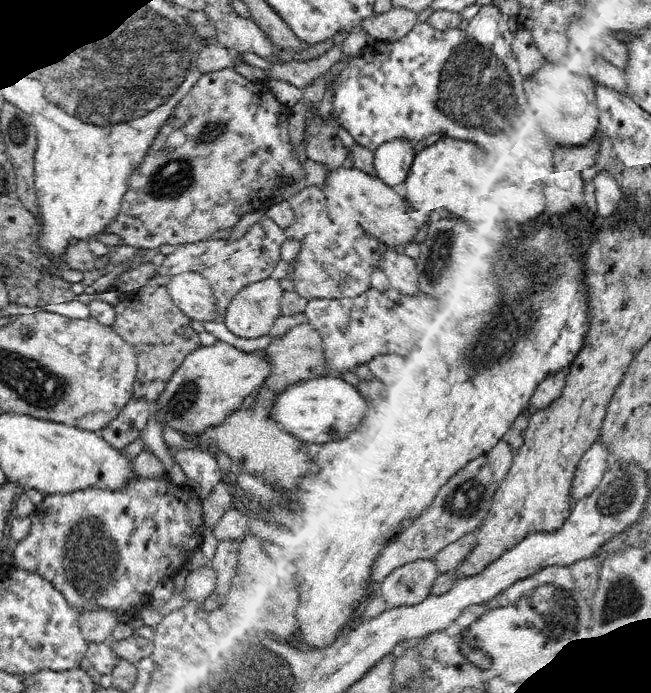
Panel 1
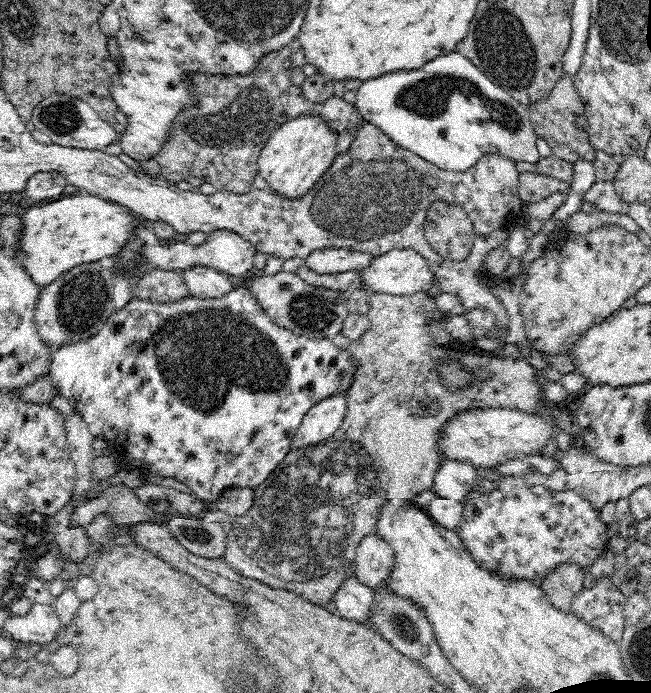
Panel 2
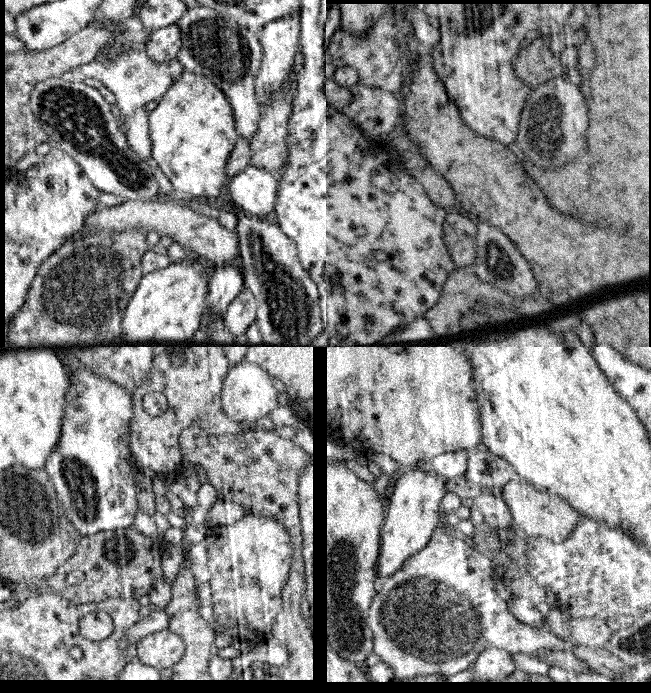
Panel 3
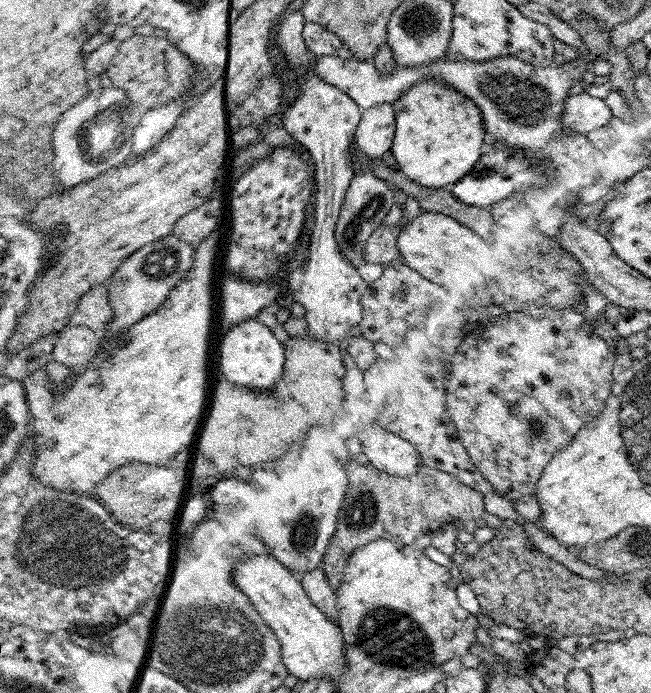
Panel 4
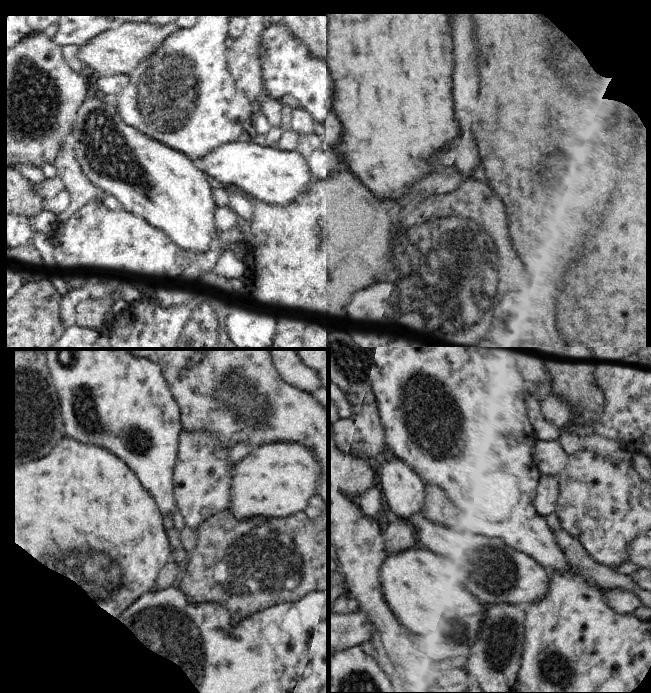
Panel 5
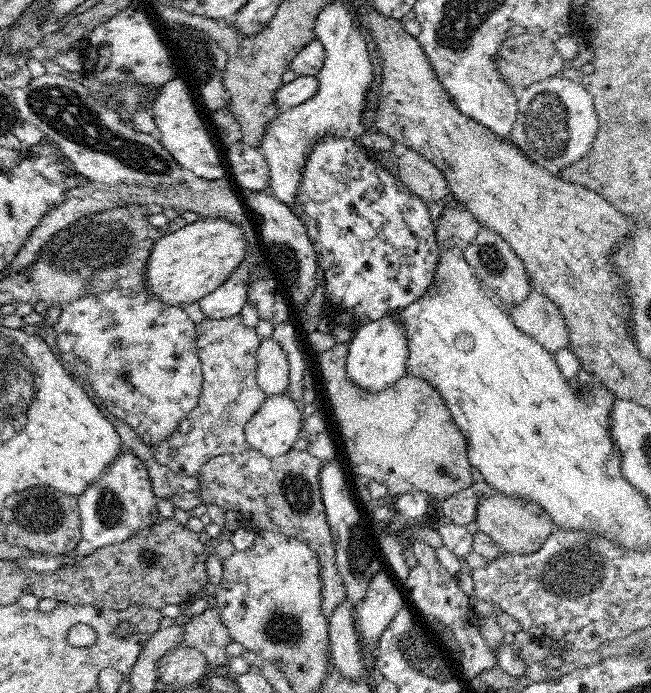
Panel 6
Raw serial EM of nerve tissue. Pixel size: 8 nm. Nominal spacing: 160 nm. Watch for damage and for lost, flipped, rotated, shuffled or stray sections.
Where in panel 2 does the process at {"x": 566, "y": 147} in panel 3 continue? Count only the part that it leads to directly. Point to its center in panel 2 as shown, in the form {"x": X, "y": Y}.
{"x": 41, "y": 624}

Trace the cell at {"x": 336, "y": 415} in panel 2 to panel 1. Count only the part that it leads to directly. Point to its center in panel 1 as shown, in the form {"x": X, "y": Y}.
{"x": 320, "y": 410}

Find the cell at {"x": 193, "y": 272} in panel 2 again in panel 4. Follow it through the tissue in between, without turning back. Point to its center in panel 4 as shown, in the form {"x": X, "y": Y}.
{"x": 375, "y": 134}

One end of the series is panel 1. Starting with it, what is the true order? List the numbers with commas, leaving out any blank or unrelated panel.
1, 4, 6, 3, 5, 2

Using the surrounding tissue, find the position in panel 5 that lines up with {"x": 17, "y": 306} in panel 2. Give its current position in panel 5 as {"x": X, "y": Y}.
{"x": 541, "y": 601}

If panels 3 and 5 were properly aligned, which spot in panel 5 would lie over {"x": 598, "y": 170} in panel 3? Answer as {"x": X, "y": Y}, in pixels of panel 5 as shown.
{"x": 631, "y": 306}

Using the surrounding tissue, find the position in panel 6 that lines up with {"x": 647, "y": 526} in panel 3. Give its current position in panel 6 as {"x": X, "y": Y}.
{"x": 629, "y": 555}

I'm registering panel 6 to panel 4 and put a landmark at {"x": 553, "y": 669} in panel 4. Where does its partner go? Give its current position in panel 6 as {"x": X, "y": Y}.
{"x": 120, "y": 643}

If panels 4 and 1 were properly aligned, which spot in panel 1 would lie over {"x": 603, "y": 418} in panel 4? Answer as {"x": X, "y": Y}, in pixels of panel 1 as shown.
{"x": 160, "y": 119}

